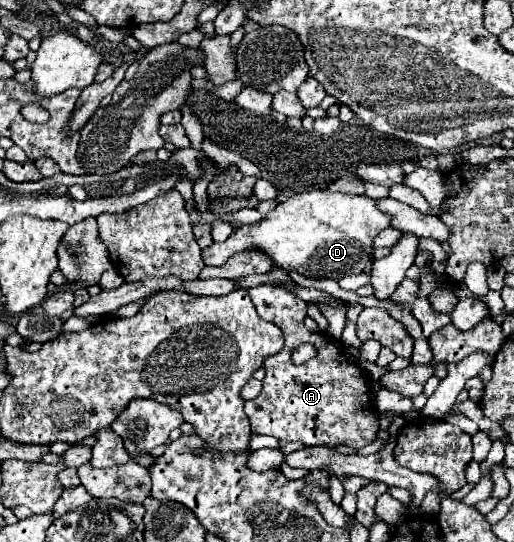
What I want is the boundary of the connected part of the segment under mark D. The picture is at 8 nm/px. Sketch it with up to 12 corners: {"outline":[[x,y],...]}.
{"outline":[[310,190],[202,252],[260,248],[314,280],[360,274],[390,226],[372,198]]}

